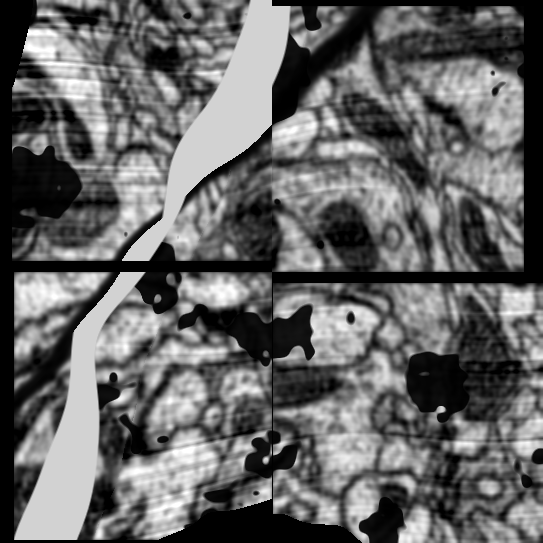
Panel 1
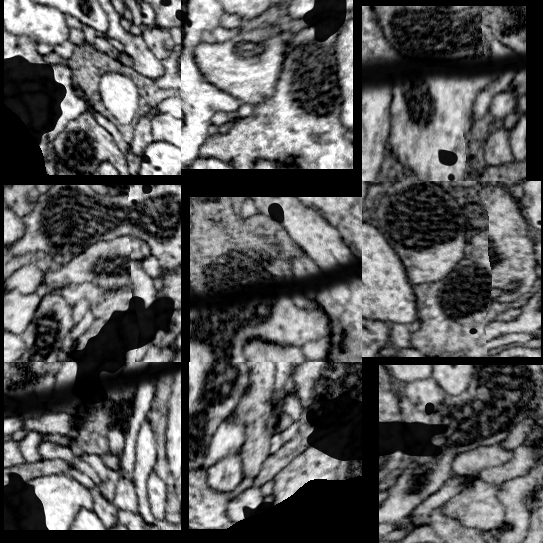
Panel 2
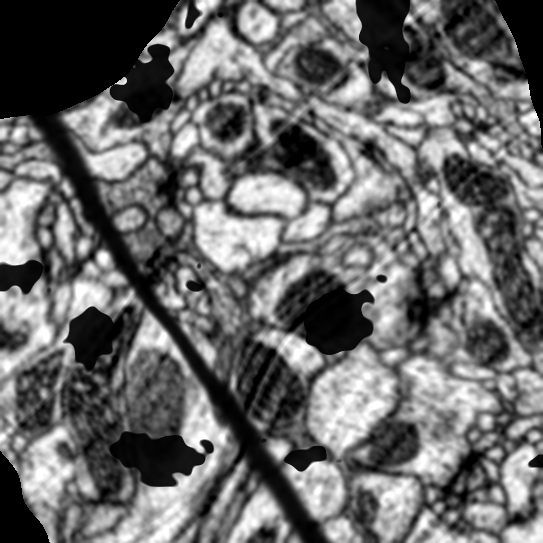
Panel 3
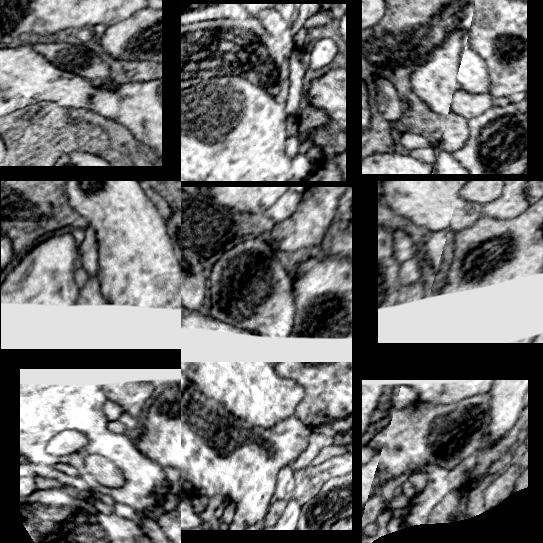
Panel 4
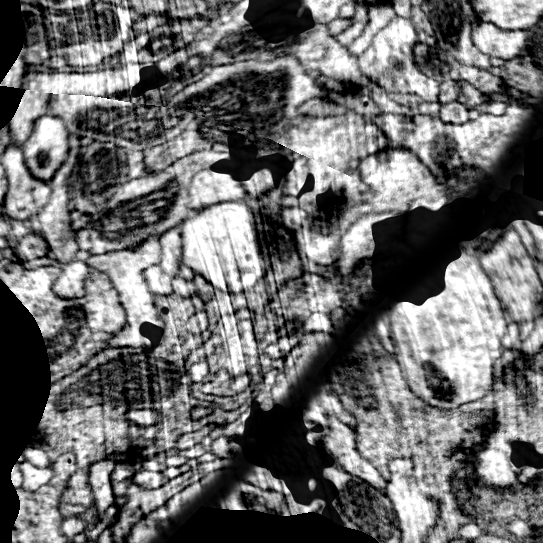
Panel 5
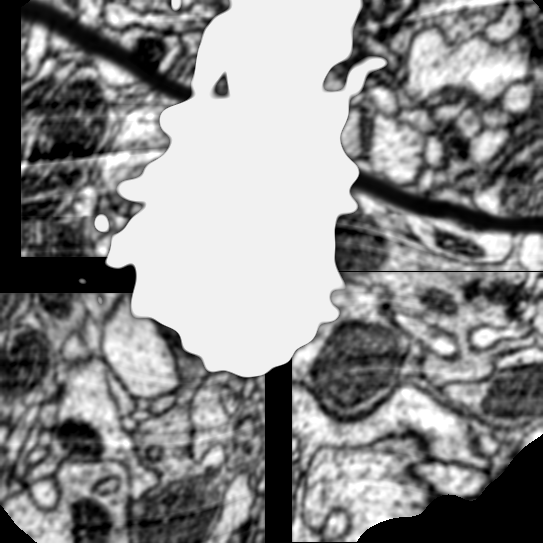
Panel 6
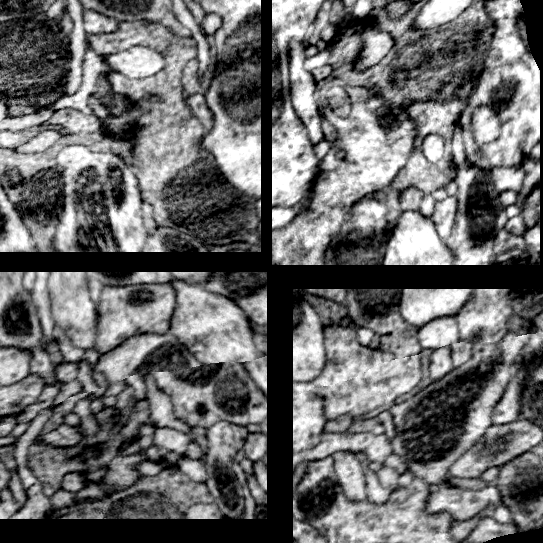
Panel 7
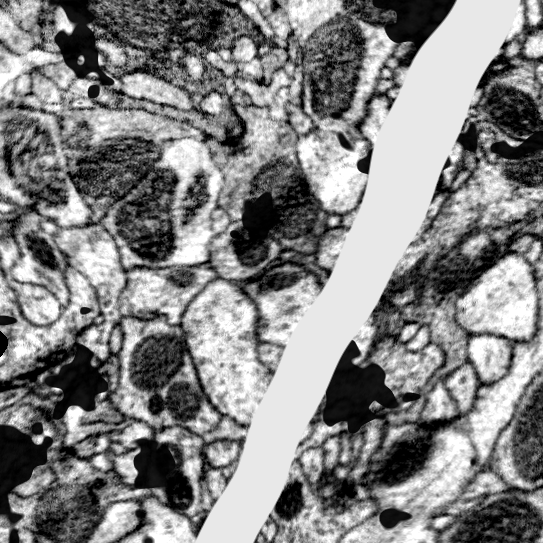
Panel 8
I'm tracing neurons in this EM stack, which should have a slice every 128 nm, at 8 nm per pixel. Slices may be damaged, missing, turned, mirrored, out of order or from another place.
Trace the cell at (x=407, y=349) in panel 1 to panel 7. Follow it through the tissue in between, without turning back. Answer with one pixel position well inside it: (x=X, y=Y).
(x=224, y=442)

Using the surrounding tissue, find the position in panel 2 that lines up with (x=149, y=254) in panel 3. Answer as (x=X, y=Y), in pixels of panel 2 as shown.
(x=77, y=419)

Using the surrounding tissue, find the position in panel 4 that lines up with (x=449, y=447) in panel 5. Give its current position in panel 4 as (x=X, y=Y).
(x=39, y=140)

